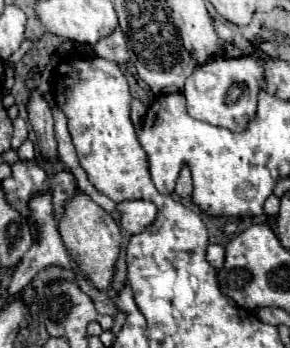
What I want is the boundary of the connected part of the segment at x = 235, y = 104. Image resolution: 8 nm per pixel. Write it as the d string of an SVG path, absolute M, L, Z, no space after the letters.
M218 53L210 61L198 65L194 73L186 79L184 97L188 115L234 133L246 131L246 125L254 119L258 107L258 93L264 89L264 59L246 53L242 57L226 57Z

